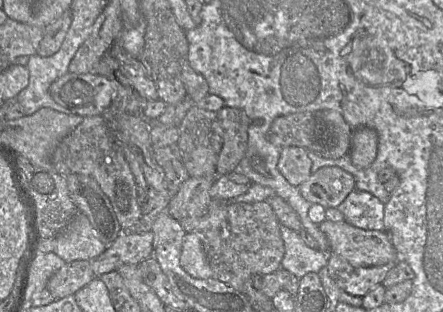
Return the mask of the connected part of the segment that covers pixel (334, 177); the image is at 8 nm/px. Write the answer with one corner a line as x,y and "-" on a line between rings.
326,166
311,174
298,186
302,197
325,208
337,208
355,189
354,177
345,170

